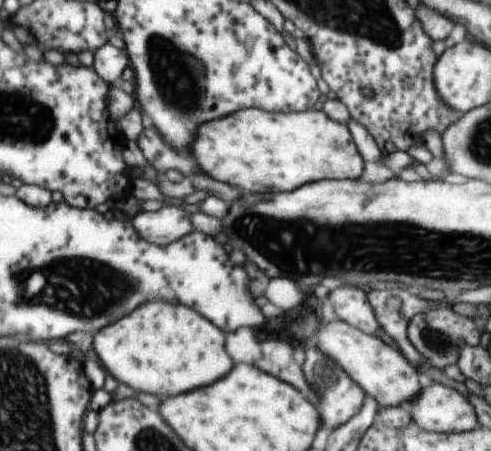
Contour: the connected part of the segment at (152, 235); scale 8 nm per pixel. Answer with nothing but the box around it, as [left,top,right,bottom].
[130,204,191,245]

